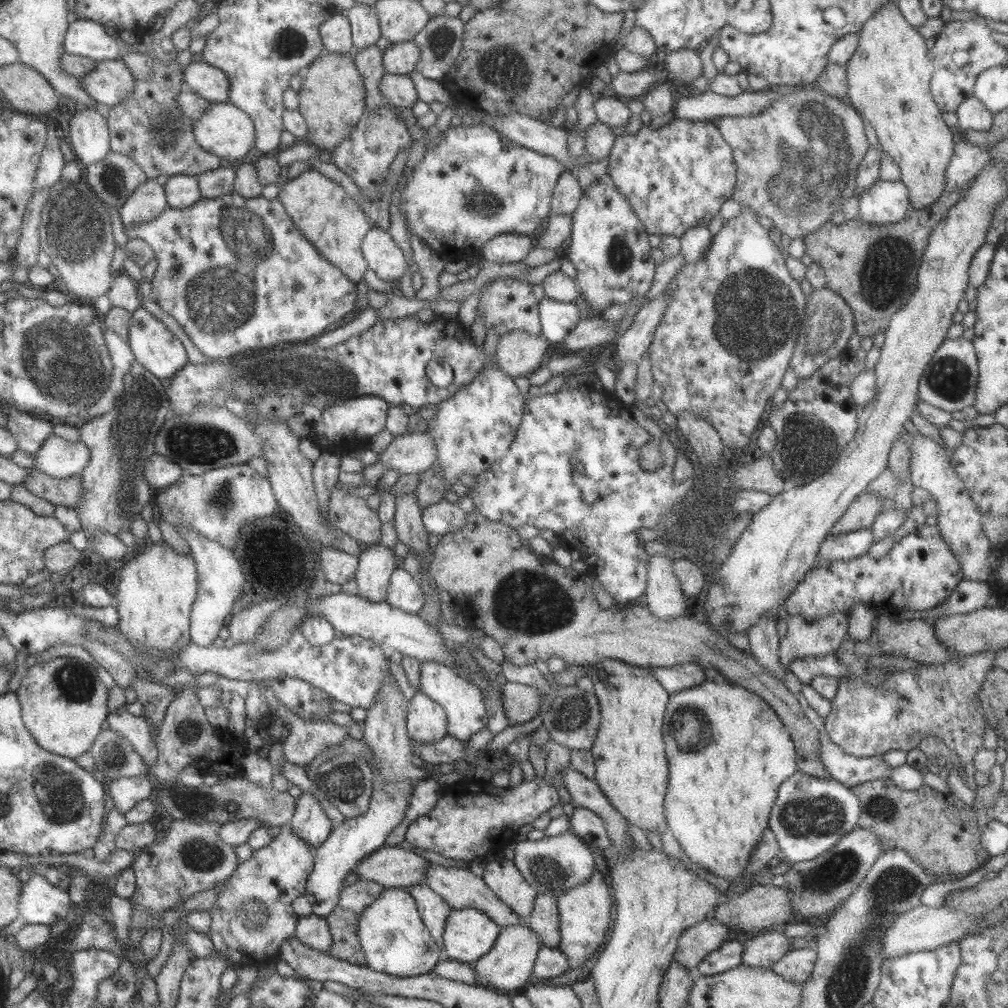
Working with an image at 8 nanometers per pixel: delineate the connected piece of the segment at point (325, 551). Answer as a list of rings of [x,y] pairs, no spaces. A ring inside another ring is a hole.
[[[324,545],[317,552],[319,552],[318,563],[330,584],[342,585],[355,576],[359,567],[358,557]]]

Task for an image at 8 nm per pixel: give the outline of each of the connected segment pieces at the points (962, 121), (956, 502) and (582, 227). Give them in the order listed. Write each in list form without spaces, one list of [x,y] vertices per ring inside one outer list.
[[[974,95],[969,96],[955,110],[958,116],[957,128],[965,134],[969,130],[978,132],[988,131],[992,125],[992,116],[988,109],[984,108],[984,104]]]
[[[913,431],[911,450],[911,481],[914,487],[926,489],[938,507],[937,527],[942,538],[949,544],[961,566],[966,580],[987,581],[993,569],[989,565],[989,554],[994,547],[983,531],[983,514],[972,500],[964,481],[951,465],[950,453],[930,437]]]
[[[608,178],[596,181],[584,190],[584,196],[580,198],[577,209],[571,214],[571,221],[570,252],[566,257],[574,263],[577,269],[575,280],[595,314],[602,314],[605,308],[613,304],[630,303],[649,291],[657,265],[652,258],[648,231],[632,210],[628,199]]]

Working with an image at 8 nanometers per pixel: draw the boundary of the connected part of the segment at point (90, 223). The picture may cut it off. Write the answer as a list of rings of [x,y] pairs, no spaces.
[[[60,180],[48,190],[48,197],[39,226],[41,250],[48,254],[51,264],[59,270],[66,291],[76,294],[84,302],[106,295],[116,277],[111,263],[117,243],[103,200],[84,180],[76,183]]]

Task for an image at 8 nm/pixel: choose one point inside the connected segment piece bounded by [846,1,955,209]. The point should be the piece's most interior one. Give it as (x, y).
(889, 75)

